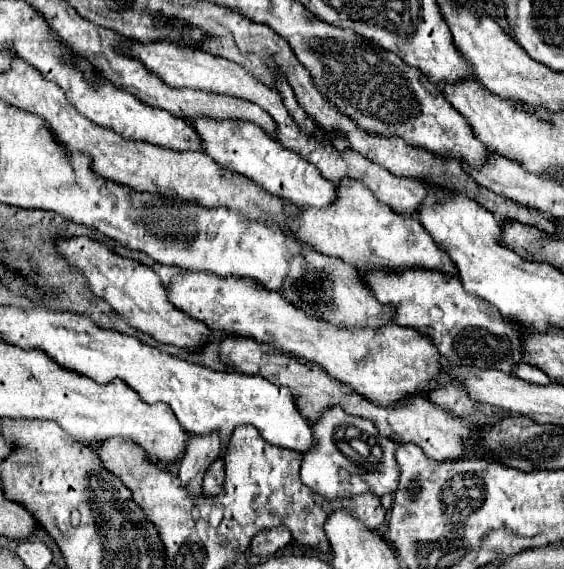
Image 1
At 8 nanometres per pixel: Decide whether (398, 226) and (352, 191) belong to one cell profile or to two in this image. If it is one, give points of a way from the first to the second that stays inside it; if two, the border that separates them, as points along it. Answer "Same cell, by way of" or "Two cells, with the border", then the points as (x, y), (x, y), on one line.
Same cell, by way of (398, 222)

